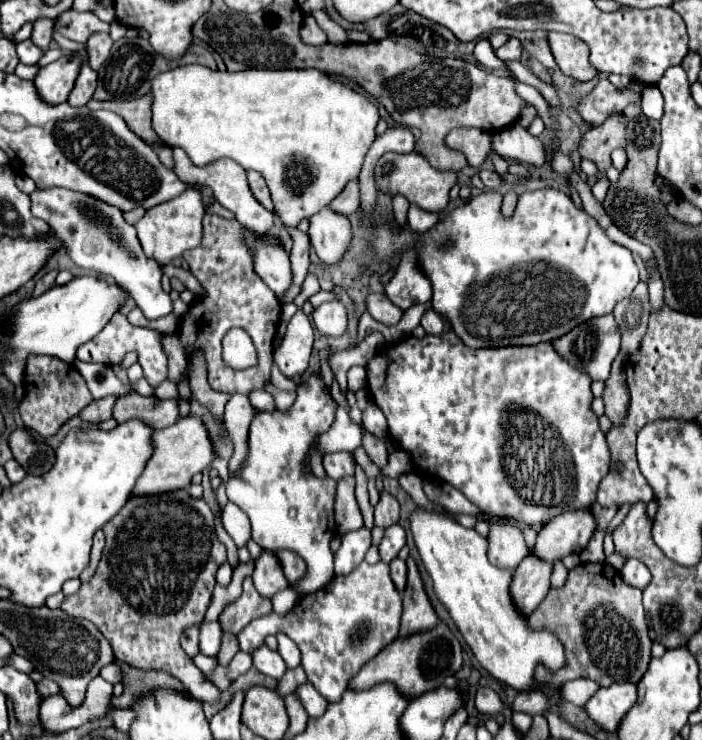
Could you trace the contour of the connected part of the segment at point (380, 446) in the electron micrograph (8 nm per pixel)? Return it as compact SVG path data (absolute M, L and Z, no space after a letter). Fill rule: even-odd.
M366 434L362 438L362 444L368 452L368 456L372 458L372 462L378 466L378 468L384 468L388 464L388 452L386 452L386 444L382 438L376 438L372 434Z

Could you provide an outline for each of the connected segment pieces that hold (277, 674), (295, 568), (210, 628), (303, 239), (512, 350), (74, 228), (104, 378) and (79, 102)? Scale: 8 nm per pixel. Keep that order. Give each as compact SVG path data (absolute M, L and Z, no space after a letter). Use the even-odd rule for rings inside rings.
M260 646L254 654L252 654L252 658L254 658L254 666L262 672L262 674L266 674L266 676L272 676L272 678L276 678L276 680L280 680L284 674L286 674L286 662L282 660L282 656L278 654L278 652L274 652L274 650L270 650L268 646Z
M274 550L274 552L278 556L290 584L298 582L306 574L306 562L296 552L290 552L290 550Z
M204 622L200 626L200 652L216 656L220 650L220 626L218 622Z
M288 228L294 246L290 252L290 262L292 262L292 274L294 274L294 284L302 284L306 274L308 274L308 266L310 266L310 238L300 232L300 230L292 230Z
M446 330L440 336L424 336L422 340L410 336L402 342L392 344L388 350L378 352L368 362L368 386L372 392L374 402L384 412L388 420L388 432L400 442L400 448L412 456L414 470L422 476L438 478L458 488L470 502L474 502L486 514L506 516L516 522L524 524L546 524L554 516L562 514L564 510L590 510L596 502L596 492L602 478L608 474L610 468L610 452L604 440L604 432L598 426L598 416L592 412L592 392L590 392L590 376L586 372L576 370L570 366L562 356L552 348L550 342L540 342L534 346L502 346L502 348L466 348L462 340L458 340L454 330Z
M36 188L30 194L30 202L32 202L32 214L50 224L54 236L62 242L64 250L68 252L74 264L114 278L116 284L122 286L134 298L134 302L144 312L144 316L150 320L172 312L170 296L160 286L160 278L162 278L160 266L156 260L150 260L142 252L142 246L138 244L136 228L124 220L124 212L120 208L102 204L102 200L94 200L92 196L86 196L82 192L70 192L66 188L48 188L48 190ZM84 208L100 210L104 214L106 226L98 226L90 222L82 214Z
M74 360L74 368L84 376L84 380L88 382L88 388L92 392L94 398L104 398L108 394L126 394L128 388L124 388L120 384L120 380L116 378L114 370L110 366L104 364L88 364L82 360Z
M82 64L76 84L68 96L68 104L70 106L84 106L92 98L94 90L96 90L96 72L88 64Z

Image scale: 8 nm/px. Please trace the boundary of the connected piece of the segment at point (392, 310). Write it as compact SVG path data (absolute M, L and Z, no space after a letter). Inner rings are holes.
M370 294L366 298L366 308L378 322L386 326L398 324L400 318L404 316L404 310L396 308L396 304L386 294Z

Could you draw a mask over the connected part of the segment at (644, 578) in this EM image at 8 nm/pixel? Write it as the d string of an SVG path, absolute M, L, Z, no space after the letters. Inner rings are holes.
M628 558L620 570L620 576L626 584L636 586L636 588L646 588L646 584L650 582L650 570L644 562L636 560L636 558Z

